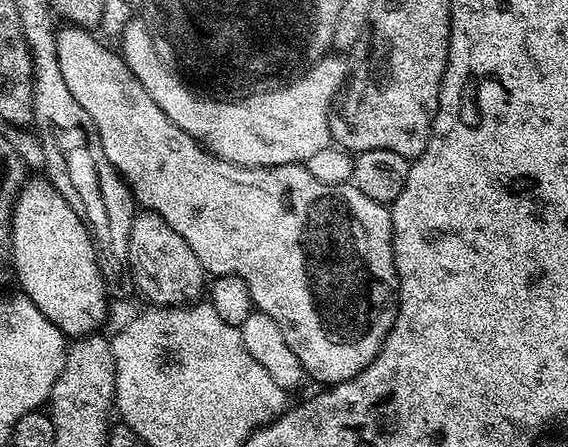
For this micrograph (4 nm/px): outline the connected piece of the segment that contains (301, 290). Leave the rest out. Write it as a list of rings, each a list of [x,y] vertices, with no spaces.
[[[64,24],[59,27],[56,31],[56,51],[58,52],[58,68],[62,68],[62,80],[66,80],[66,88],[70,88],[70,93],[74,95],[74,100],[78,100],[78,104],[82,104],[82,108],[86,108],[86,116],[90,116],[90,120],[94,120],[94,128],[98,132],[98,136],[102,140],[102,152],[106,152],[106,160],[110,160],[110,164],[120,173],[121,178],[128,186],[128,189],[132,192],[132,197],[137,203],[145,210],[152,210],[157,213],[166,224],[174,228],[174,231],[178,232],[179,236],[182,236],[186,240],[186,244],[190,246],[191,251],[194,252],[195,256],[198,256],[198,261],[202,264],[202,268],[209,275],[215,276],[217,274],[237,274],[242,276],[242,280],[246,280],[246,288],[250,288],[250,296],[252,297],[253,307],[259,313],[270,316],[270,320],[274,320],[274,324],[278,324],[278,329],[282,331],[282,336],[286,339],[286,344],[290,344],[290,352],[294,352],[294,356],[298,358],[302,364],[305,375],[309,379],[313,378],[316,382],[324,382],[325,387],[331,388],[337,386],[340,382],[350,380],[354,376],[358,376],[358,372],[362,372],[367,366],[372,363],[374,356],[382,348],[382,344],[386,340],[386,336],[390,332],[390,328],[394,324],[396,319],[396,304],[398,301],[398,287],[396,285],[396,269],[394,268],[394,256],[392,255],[392,212],[391,209],[383,202],[375,202],[370,200],[370,196],[365,196],[364,193],[358,192],[358,188],[354,188],[347,182],[342,184],[322,184],[322,180],[314,180],[314,176],[310,176],[307,165],[295,162],[294,164],[282,164],[281,166],[239,166],[233,162],[229,162],[227,157],[220,156],[215,158],[208,149],[205,148],[197,139],[193,138],[192,135],[185,132],[182,128],[178,128],[173,122],[168,119],[166,112],[162,112],[162,108],[158,108],[158,104],[154,104],[154,100],[146,92],[146,88],[132,72],[128,70],[127,64],[125,64],[123,57],[115,49],[112,50],[108,46],[103,46],[98,39],[95,38],[95,33],[89,32],[85,27],[74,26],[71,24]]]

